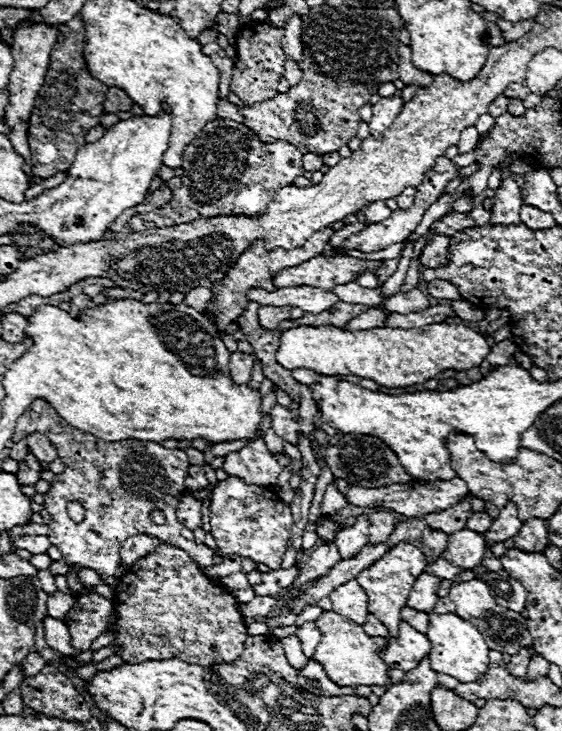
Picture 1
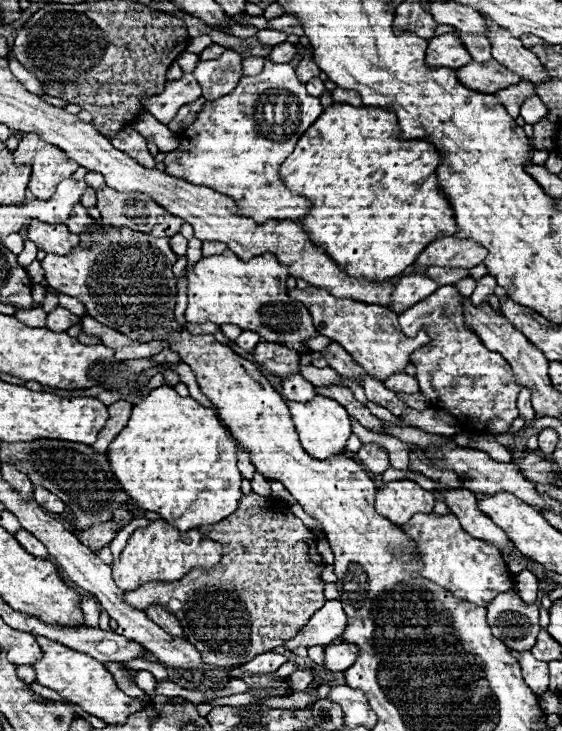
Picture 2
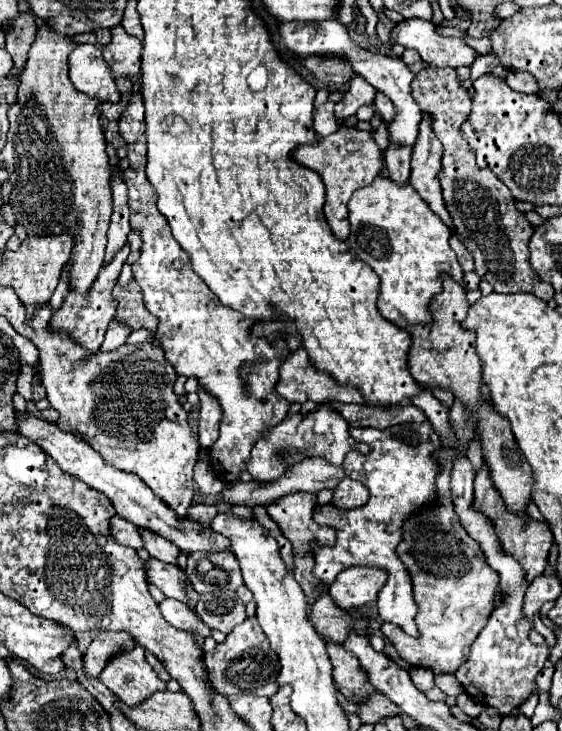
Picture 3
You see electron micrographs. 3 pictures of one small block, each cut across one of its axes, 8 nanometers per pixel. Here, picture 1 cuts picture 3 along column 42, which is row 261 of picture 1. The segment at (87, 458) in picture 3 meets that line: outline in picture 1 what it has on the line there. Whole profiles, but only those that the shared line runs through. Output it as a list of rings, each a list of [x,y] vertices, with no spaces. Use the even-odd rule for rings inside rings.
[[[434,236],[432,242],[424,248],[420,256],[420,264],[424,268],[440,268],[448,264],[448,248],[450,248],[450,238],[448,236]]]

